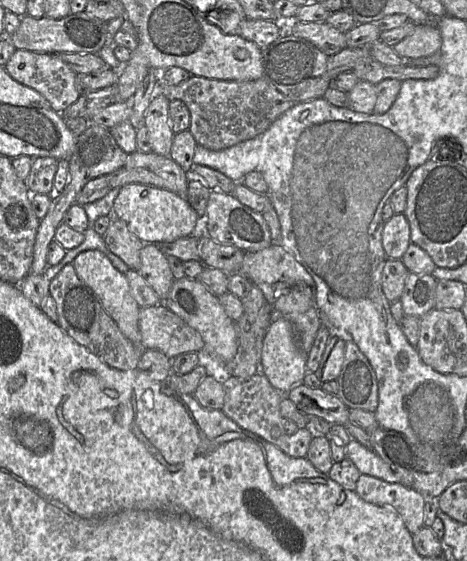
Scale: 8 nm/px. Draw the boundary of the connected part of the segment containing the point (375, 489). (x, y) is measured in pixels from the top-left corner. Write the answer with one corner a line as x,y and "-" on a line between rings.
361,474
355,492
365,502
386,506
396,511
411,534
424,524
425,495
401,483
390,483
374,476

